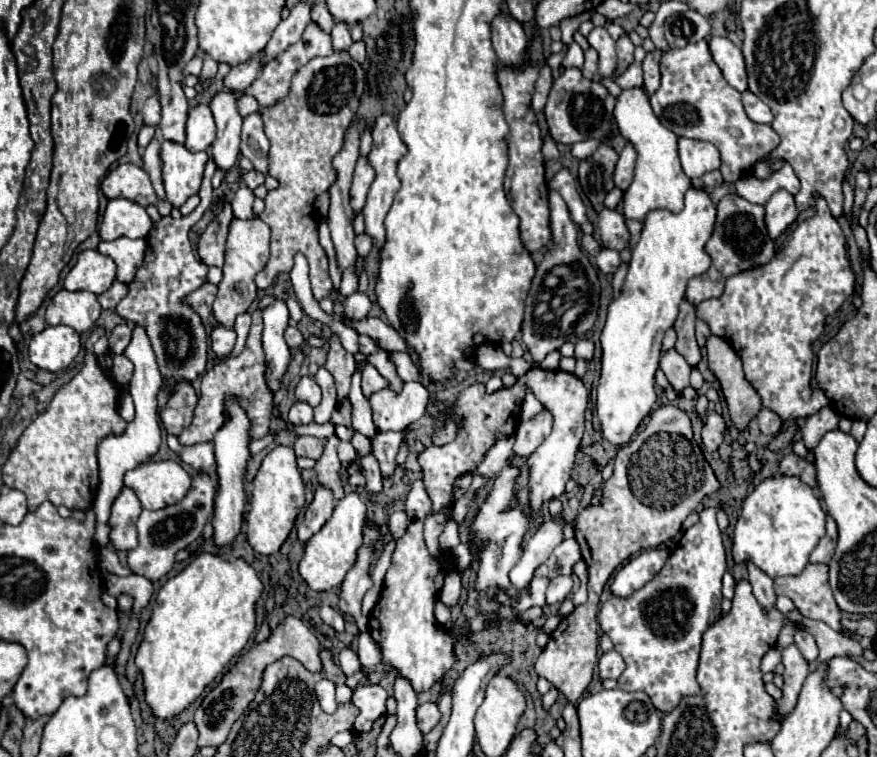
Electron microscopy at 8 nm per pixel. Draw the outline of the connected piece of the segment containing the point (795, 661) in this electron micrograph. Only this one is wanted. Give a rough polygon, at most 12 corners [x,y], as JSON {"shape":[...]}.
{"shape":[[782,650],[784,686],[776,700],[780,720],[794,712],[800,688],[810,674],[800,650]]}

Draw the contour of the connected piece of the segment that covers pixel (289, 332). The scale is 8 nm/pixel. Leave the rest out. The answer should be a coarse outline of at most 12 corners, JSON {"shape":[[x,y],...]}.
{"shape":[[286,328],[284,338],[290,348],[300,348],[304,336],[298,328]]}

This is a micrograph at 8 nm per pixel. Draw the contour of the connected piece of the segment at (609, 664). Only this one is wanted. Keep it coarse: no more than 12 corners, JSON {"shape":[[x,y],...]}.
{"shape":[[616,650],[600,656],[600,678],[620,678],[624,660]]}

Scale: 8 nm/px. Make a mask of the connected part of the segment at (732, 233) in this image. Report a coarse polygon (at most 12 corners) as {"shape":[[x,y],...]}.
{"shape":[[736,194],[718,202],[706,244],[712,266],[686,300],[718,298],[728,276],[776,254],[764,206]]}

